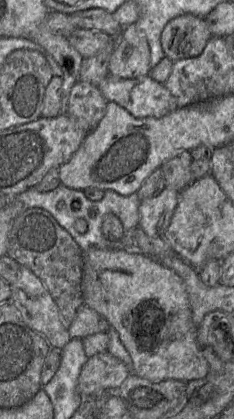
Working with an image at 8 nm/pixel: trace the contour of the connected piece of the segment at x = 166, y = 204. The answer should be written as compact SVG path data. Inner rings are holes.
M166 186L159 195L141 200L138 227L148 236L162 236L170 224L179 196L179 191Z

